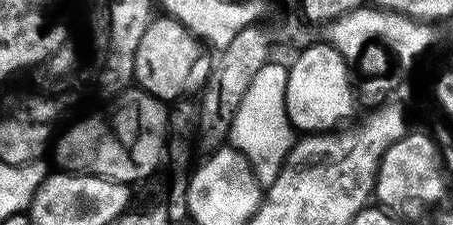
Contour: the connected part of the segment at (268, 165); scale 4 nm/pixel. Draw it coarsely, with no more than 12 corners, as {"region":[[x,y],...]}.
{"region":[[288,66],[258,70],[229,136],[255,179],[270,186],[293,128],[284,101]]}

